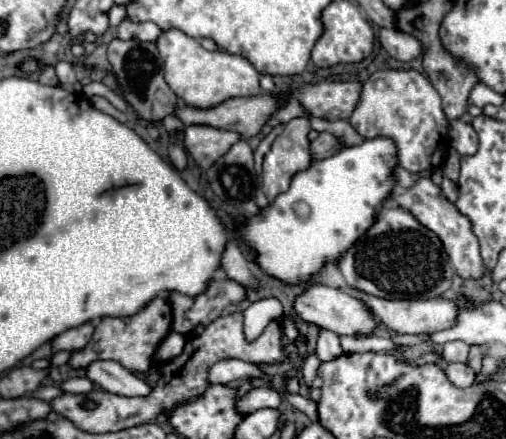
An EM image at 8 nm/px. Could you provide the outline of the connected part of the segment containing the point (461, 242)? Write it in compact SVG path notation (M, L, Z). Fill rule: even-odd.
M429 177L419 179L419 181L417 181L413 187L409 187L409 189L393 189L391 199L393 199L397 205L401 205L403 209L411 211L411 213L419 219L421 225L425 225L427 229L431 229L433 233L439 235L439 239L443 241L445 251L447 251L447 255L449 255L449 259L451 259L451 263L453 263L453 267L455 267L455 271L457 271L457 275L459 275L461 279L481 279L481 277L487 273L485 263L481 261L479 241L477 241L475 233L471 231L469 219L467 219L463 213L459 213L459 209L457 209L451 201L447 201L447 199L443 197L441 187L435 185Z

